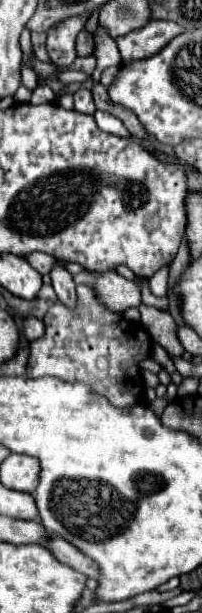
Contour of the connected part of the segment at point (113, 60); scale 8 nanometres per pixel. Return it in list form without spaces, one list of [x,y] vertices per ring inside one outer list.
[[[97,25],[97,31],[95,31],[95,53],[97,57],[97,69],[93,73],[93,79],[99,79],[101,71],[105,67],[111,67],[111,65],[119,65],[121,57],[119,57],[119,49],[115,45],[115,41],[109,37],[107,29],[103,29],[103,25]]]

